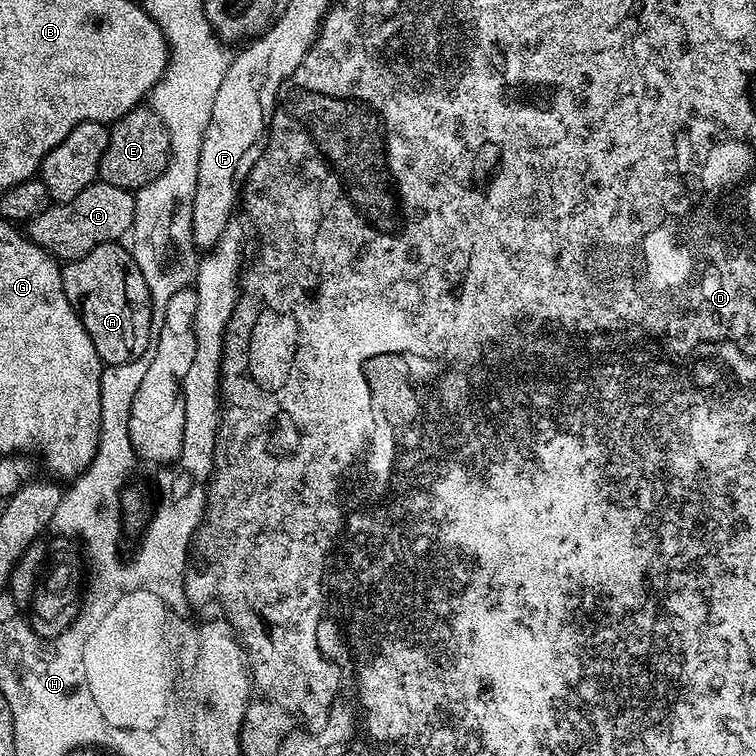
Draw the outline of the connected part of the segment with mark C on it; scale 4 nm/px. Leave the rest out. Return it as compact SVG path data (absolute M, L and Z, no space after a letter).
M97 182L86 186L86 190L72 200L49 203L36 217L27 221L26 235L57 260L71 262L90 254L94 246L123 241L131 233L135 220L135 195L127 188Z

